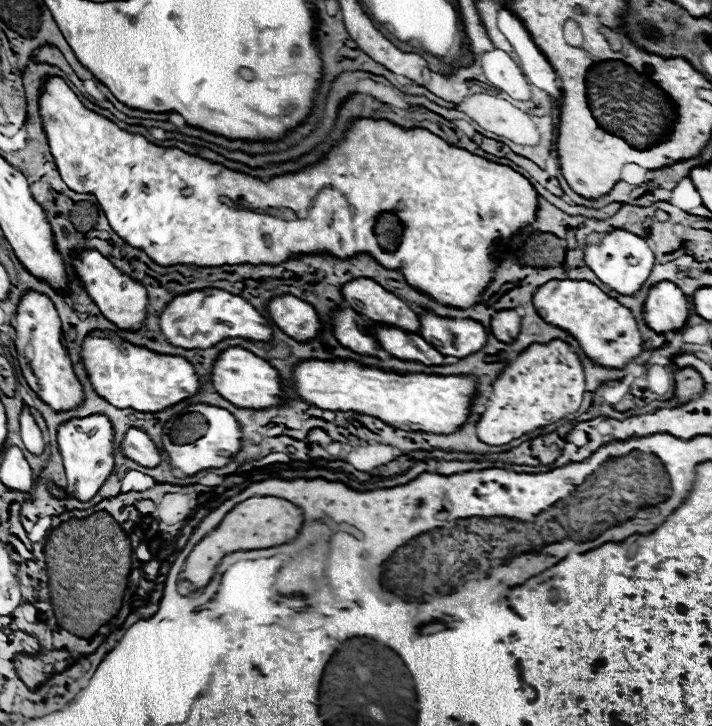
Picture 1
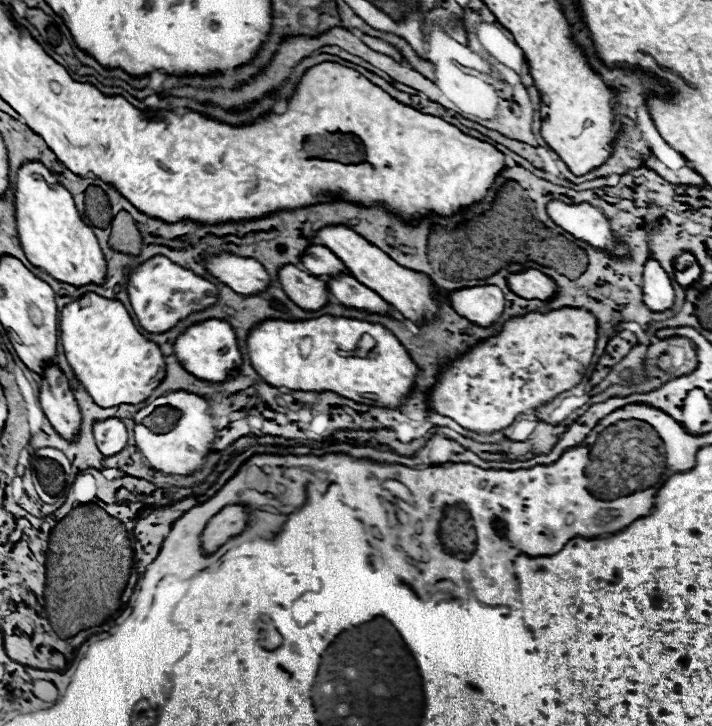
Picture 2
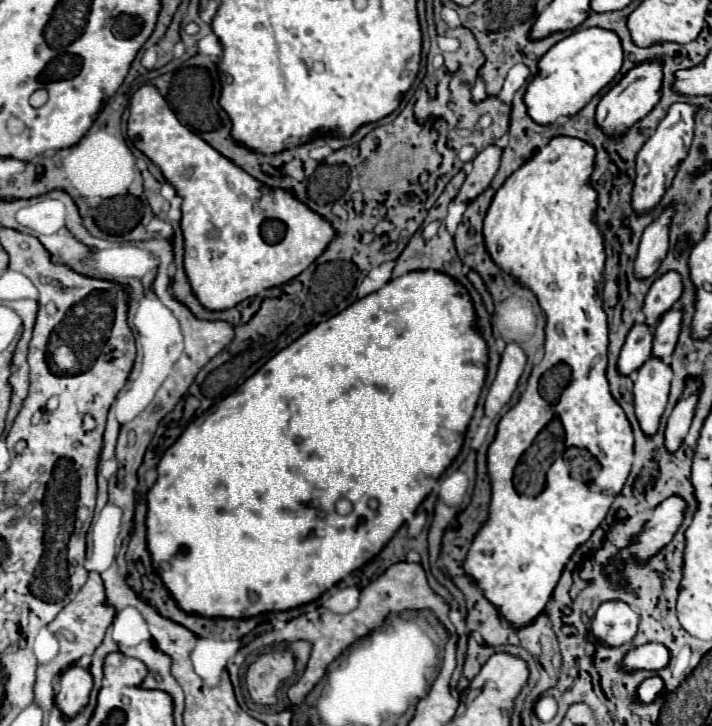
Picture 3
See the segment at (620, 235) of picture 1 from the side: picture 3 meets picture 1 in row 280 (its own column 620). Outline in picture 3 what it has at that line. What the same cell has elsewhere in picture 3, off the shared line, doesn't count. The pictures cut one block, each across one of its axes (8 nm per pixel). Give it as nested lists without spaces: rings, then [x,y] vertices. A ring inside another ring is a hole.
[[[604,602],[594,620],[592,634],[604,646],[622,646],[636,636],[638,614],[624,602]]]

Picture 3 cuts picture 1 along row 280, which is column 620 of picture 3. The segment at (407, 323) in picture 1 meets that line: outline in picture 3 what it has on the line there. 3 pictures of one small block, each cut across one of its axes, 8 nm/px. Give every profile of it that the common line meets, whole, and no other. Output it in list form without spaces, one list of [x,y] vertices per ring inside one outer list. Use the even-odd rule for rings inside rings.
[[[640,322],[628,332],[626,342],[620,350],[616,364],[618,374],[630,376],[632,372],[636,372],[650,358],[650,352],[652,352],[652,328]]]

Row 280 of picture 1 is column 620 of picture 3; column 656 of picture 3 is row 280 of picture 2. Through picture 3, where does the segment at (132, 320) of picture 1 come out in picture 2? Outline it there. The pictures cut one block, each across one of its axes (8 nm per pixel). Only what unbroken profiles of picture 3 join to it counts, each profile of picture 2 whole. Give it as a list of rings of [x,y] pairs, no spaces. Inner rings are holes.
[[[32,160],[18,168],[14,182],[14,208],[20,246],[34,266],[44,268],[52,278],[74,286],[104,282],[106,262],[92,228],[84,224],[72,194],[42,162]]]

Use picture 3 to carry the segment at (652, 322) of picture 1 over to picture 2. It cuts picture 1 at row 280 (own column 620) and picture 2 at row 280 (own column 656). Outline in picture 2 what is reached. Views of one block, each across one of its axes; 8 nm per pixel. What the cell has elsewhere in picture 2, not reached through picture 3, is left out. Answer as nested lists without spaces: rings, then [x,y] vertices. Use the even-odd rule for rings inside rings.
[[[656,258],[644,262],[644,304],[658,312],[668,310],[674,304],[672,280]]]

